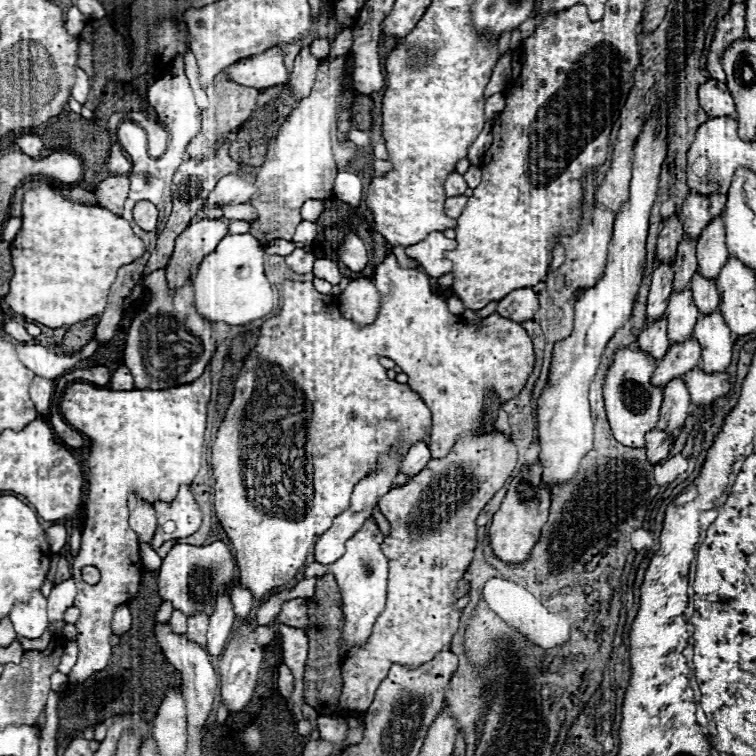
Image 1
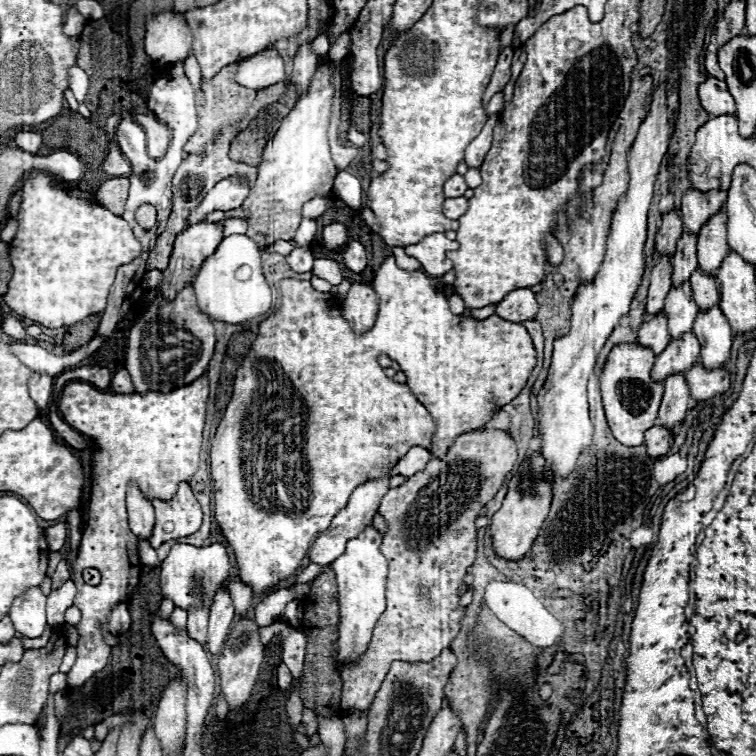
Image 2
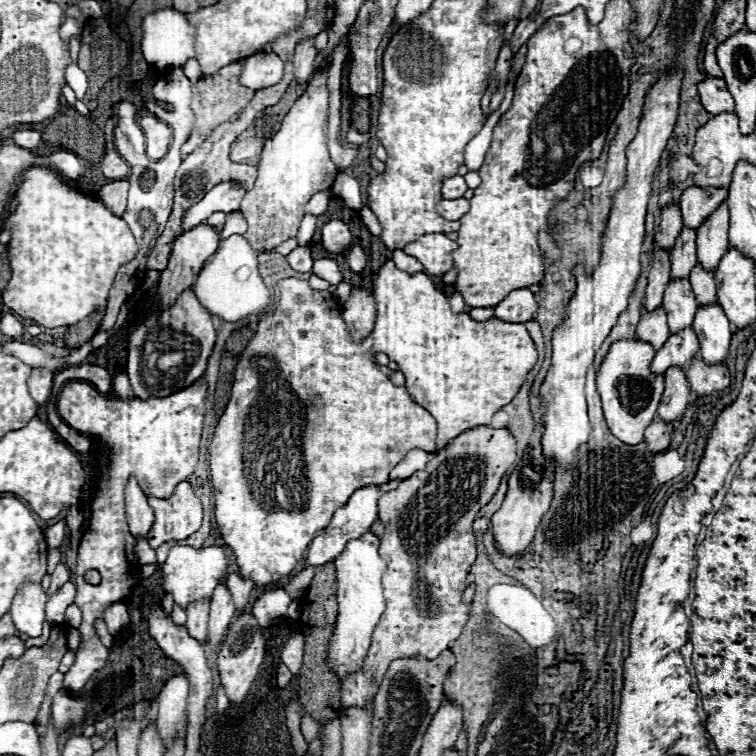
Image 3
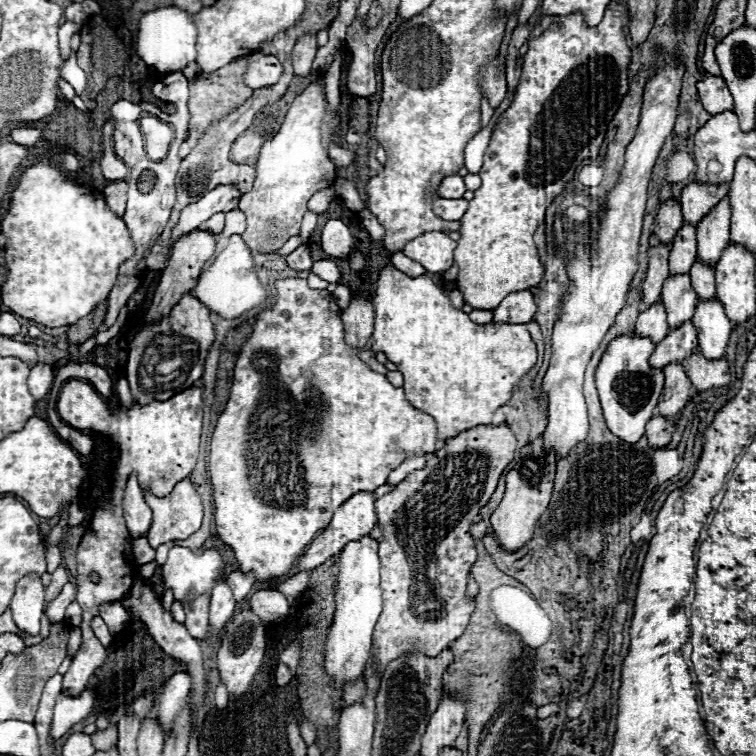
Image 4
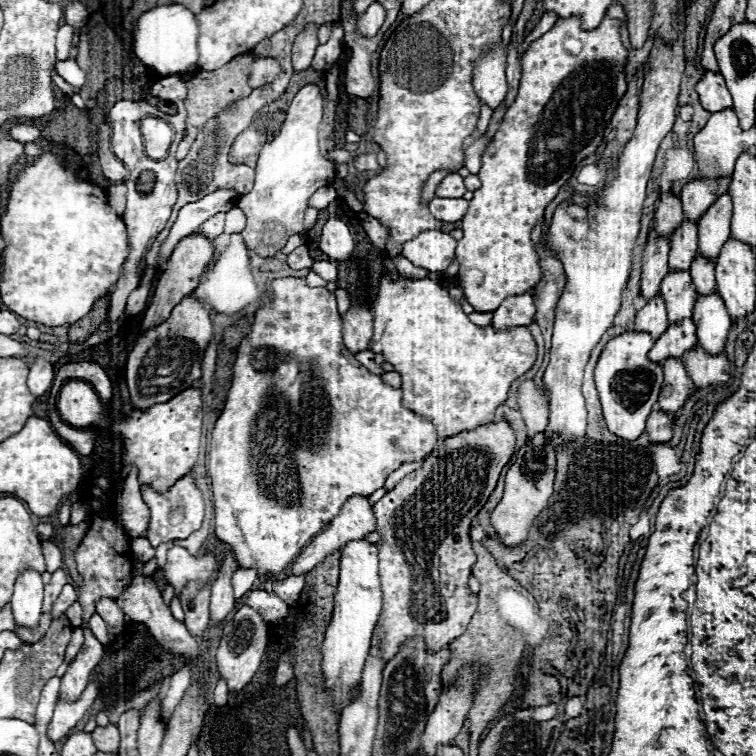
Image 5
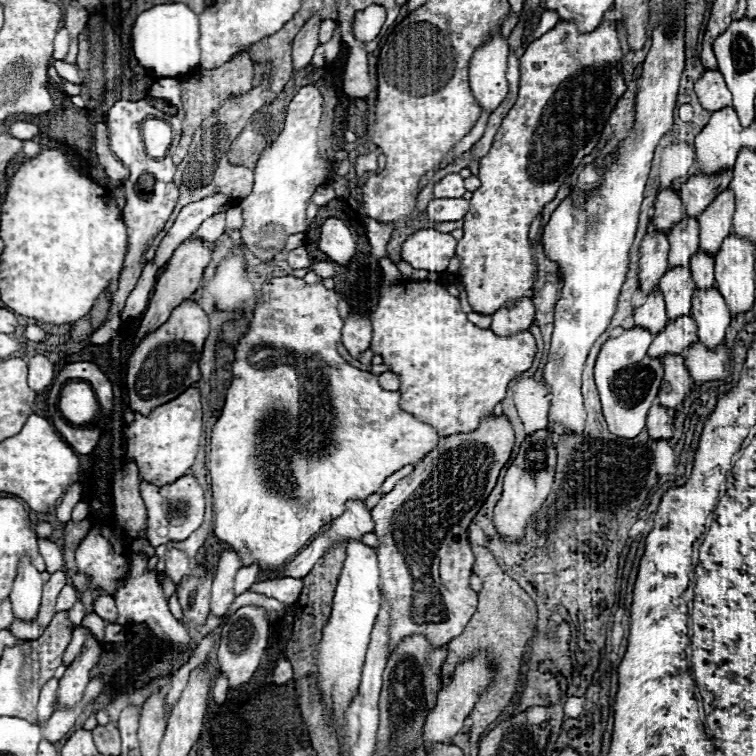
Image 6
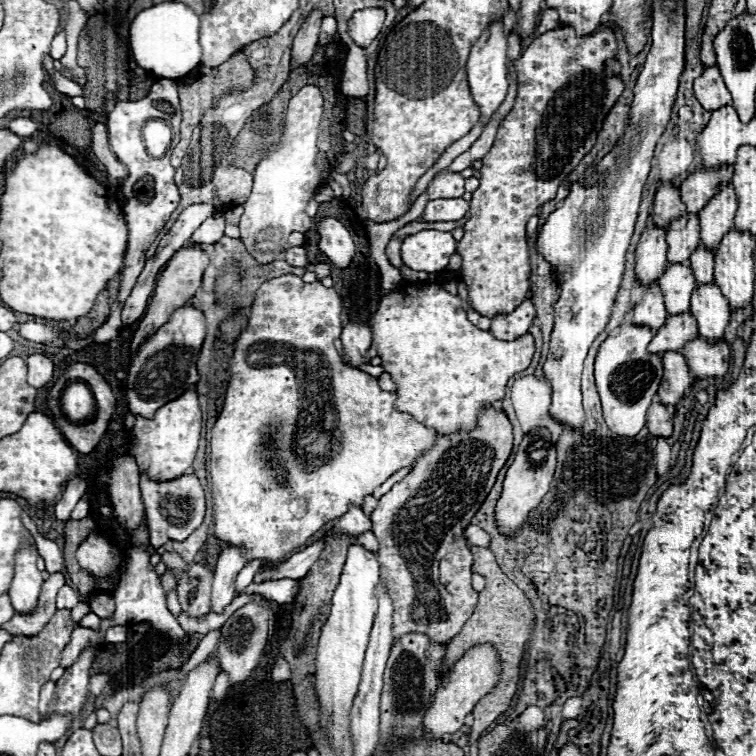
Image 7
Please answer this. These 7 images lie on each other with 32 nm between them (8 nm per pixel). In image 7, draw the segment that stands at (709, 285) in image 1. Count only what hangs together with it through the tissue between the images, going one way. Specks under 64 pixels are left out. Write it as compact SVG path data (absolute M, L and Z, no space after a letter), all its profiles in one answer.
M700 244L696 252L692 252L690 256L690 268L694 270L694 276L700 284L712 282L714 280L714 252Z

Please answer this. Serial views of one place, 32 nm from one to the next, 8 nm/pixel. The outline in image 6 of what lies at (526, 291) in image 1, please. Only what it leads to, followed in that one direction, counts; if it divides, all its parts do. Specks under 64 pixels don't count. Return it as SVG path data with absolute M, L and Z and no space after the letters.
M522 298L510 310L502 308L492 316L492 332L496 336L514 336L516 332L524 332L534 322L534 304L530 298Z

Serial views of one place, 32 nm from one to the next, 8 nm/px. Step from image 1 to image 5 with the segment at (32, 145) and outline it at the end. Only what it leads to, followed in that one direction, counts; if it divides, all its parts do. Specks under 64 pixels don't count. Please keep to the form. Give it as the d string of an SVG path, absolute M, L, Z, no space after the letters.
M16 124L10 128L10 136L18 142L34 142L40 136L40 130L32 124Z

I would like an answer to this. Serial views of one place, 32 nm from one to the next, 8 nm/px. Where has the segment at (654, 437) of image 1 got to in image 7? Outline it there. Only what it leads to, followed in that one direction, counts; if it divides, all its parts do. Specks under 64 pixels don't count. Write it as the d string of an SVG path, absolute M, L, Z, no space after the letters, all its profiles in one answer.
M658 400L652 402L652 406L648 408L648 416L646 416L646 426L650 430L652 436L658 438L668 438L672 434L672 426L674 426L674 418L672 418L672 410L664 404L660 404Z

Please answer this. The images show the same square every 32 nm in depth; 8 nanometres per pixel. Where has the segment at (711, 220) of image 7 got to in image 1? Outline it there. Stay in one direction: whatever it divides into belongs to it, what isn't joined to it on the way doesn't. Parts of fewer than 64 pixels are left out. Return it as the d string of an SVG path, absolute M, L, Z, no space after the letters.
M716 216L698 238L698 272L704 278L716 278L728 258L726 232L722 216Z

